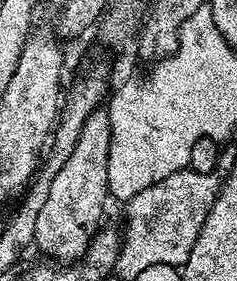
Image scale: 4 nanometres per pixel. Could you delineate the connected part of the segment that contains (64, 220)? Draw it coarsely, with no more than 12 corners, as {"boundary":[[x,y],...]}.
{"boundary":[[110,112],[84,121],[33,246],[79,262],[108,204]]}

